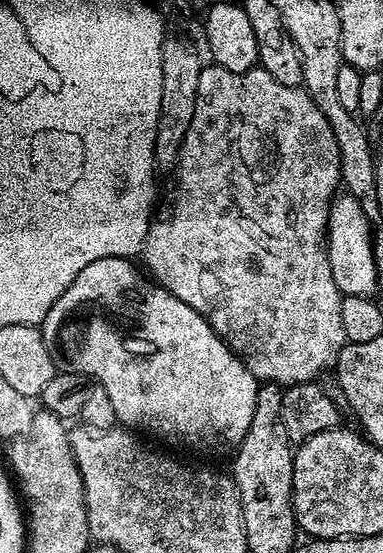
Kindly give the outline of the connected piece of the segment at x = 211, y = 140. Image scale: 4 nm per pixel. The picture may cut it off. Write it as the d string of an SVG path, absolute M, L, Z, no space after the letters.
M212 63L206 64L199 75L199 99L195 99L195 116L191 118L191 127L183 139L183 147L177 156L175 174L177 186L173 189L173 206L166 217L158 216L150 224L149 234L145 237L144 268L148 276L158 285L183 299L187 307L199 311L203 319L217 334L225 340L229 350L251 371L258 382L272 383L282 387L302 385L304 381L313 381L325 368L336 366L337 357L346 345L343 335L343 322L339 316L341 292L335 287L335 278L331 276L331 263L327 255L327 234L329 231L329 208L334 197L338 196L341 185L341 164L339 147L331 131L331 123L315 107L311 95L301 87L287 87L260 67L248 69L245 73L227 71Z

